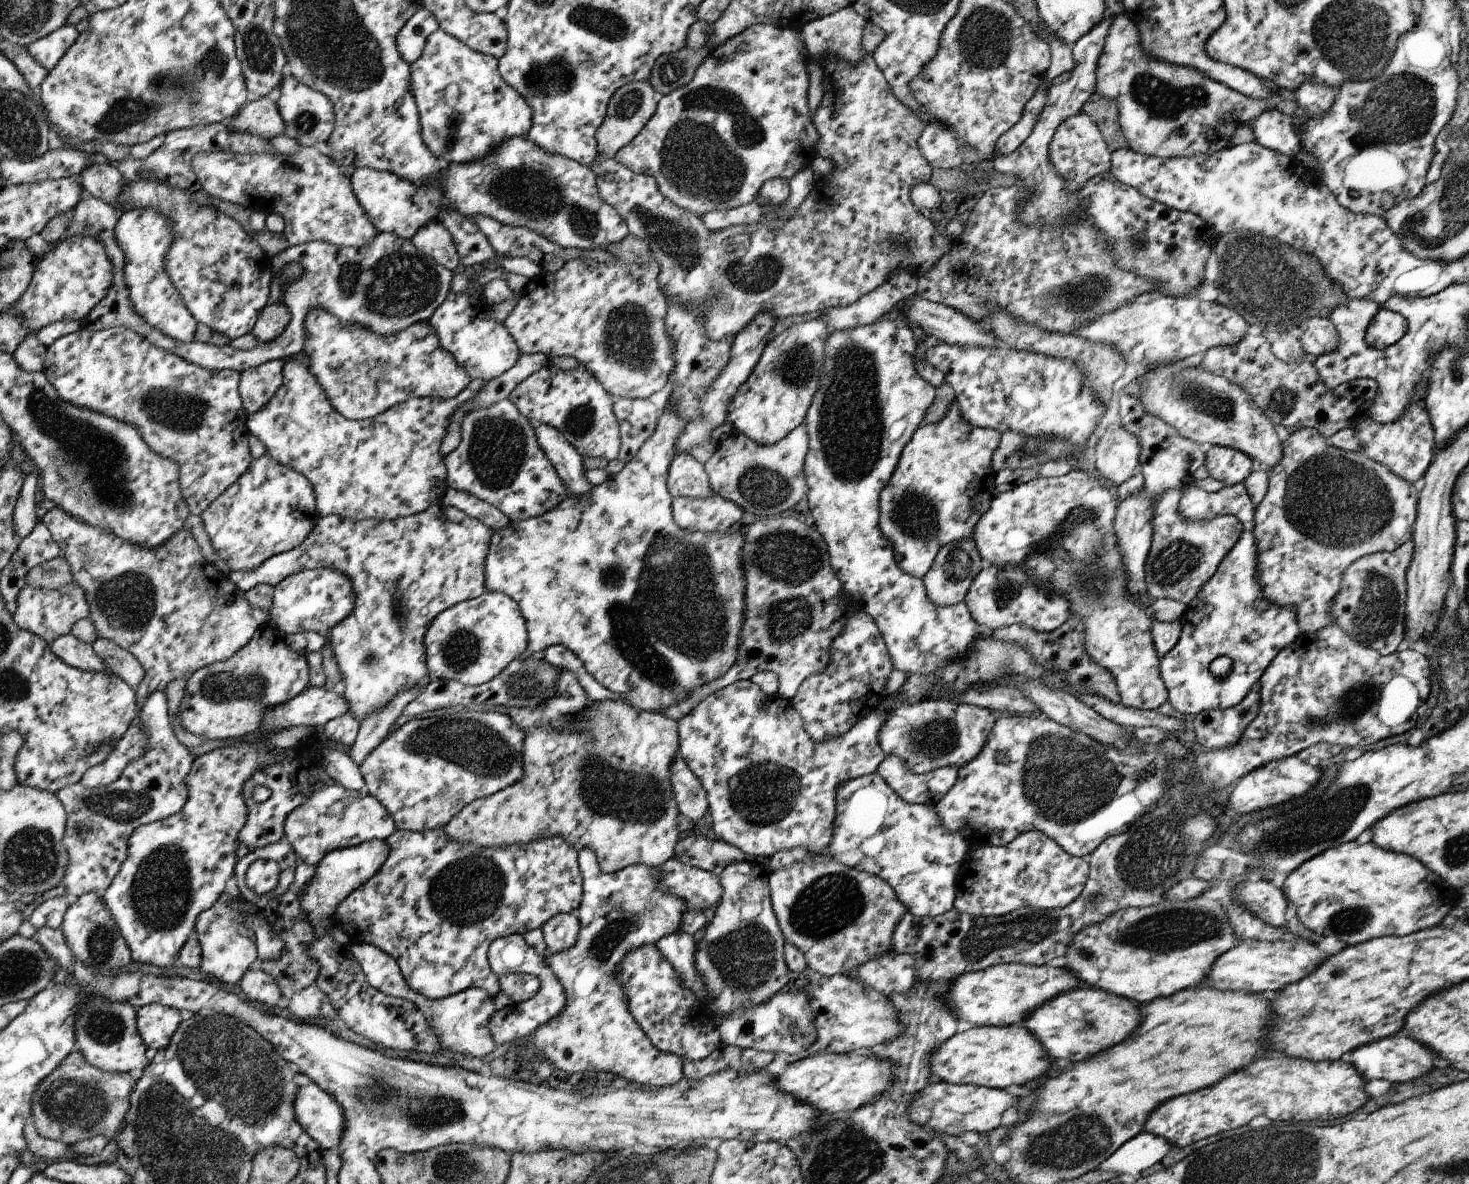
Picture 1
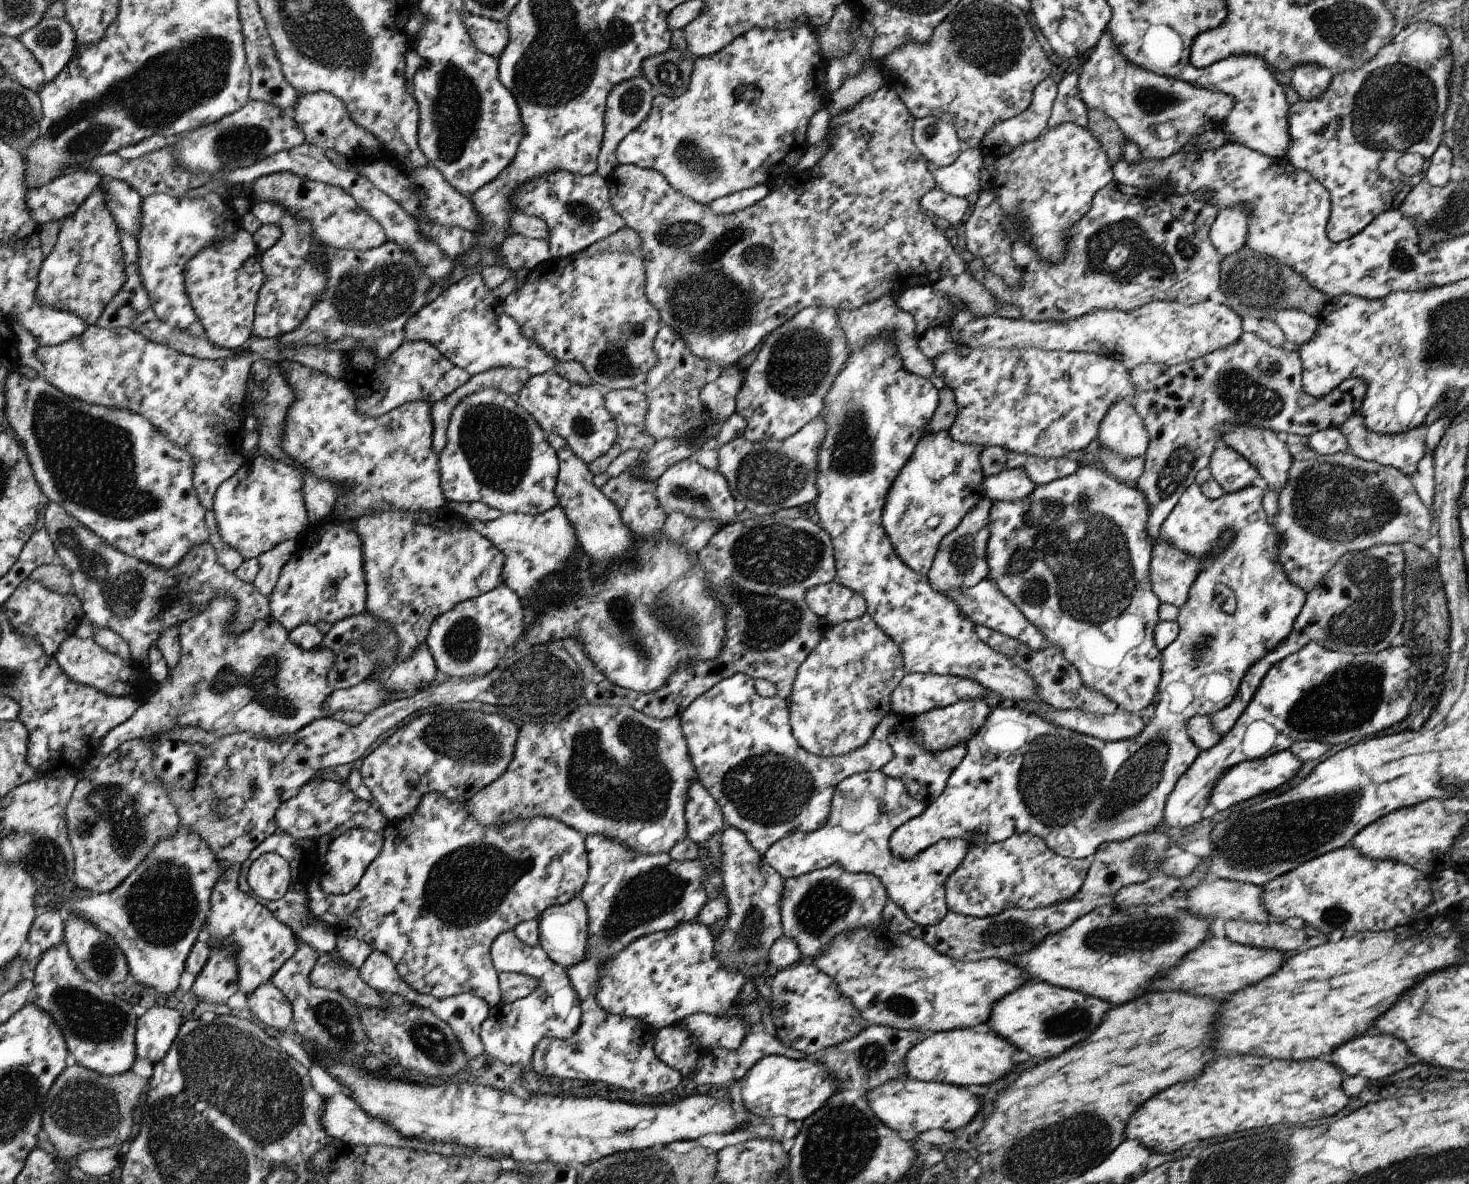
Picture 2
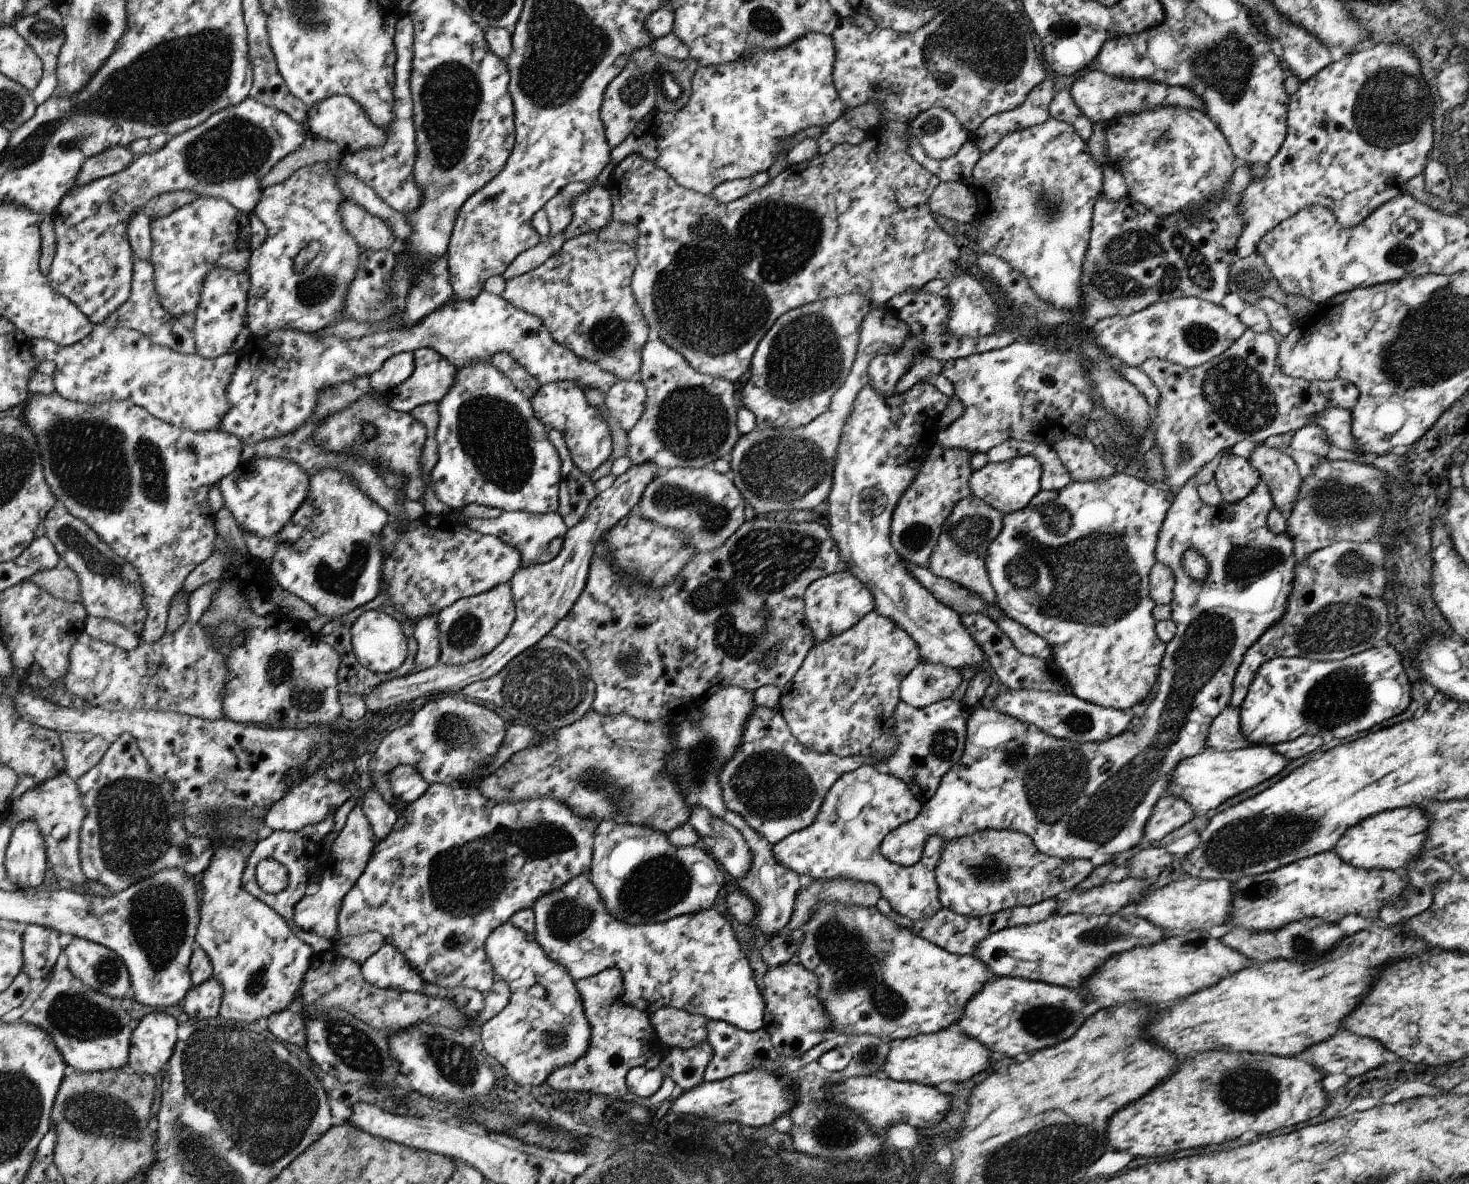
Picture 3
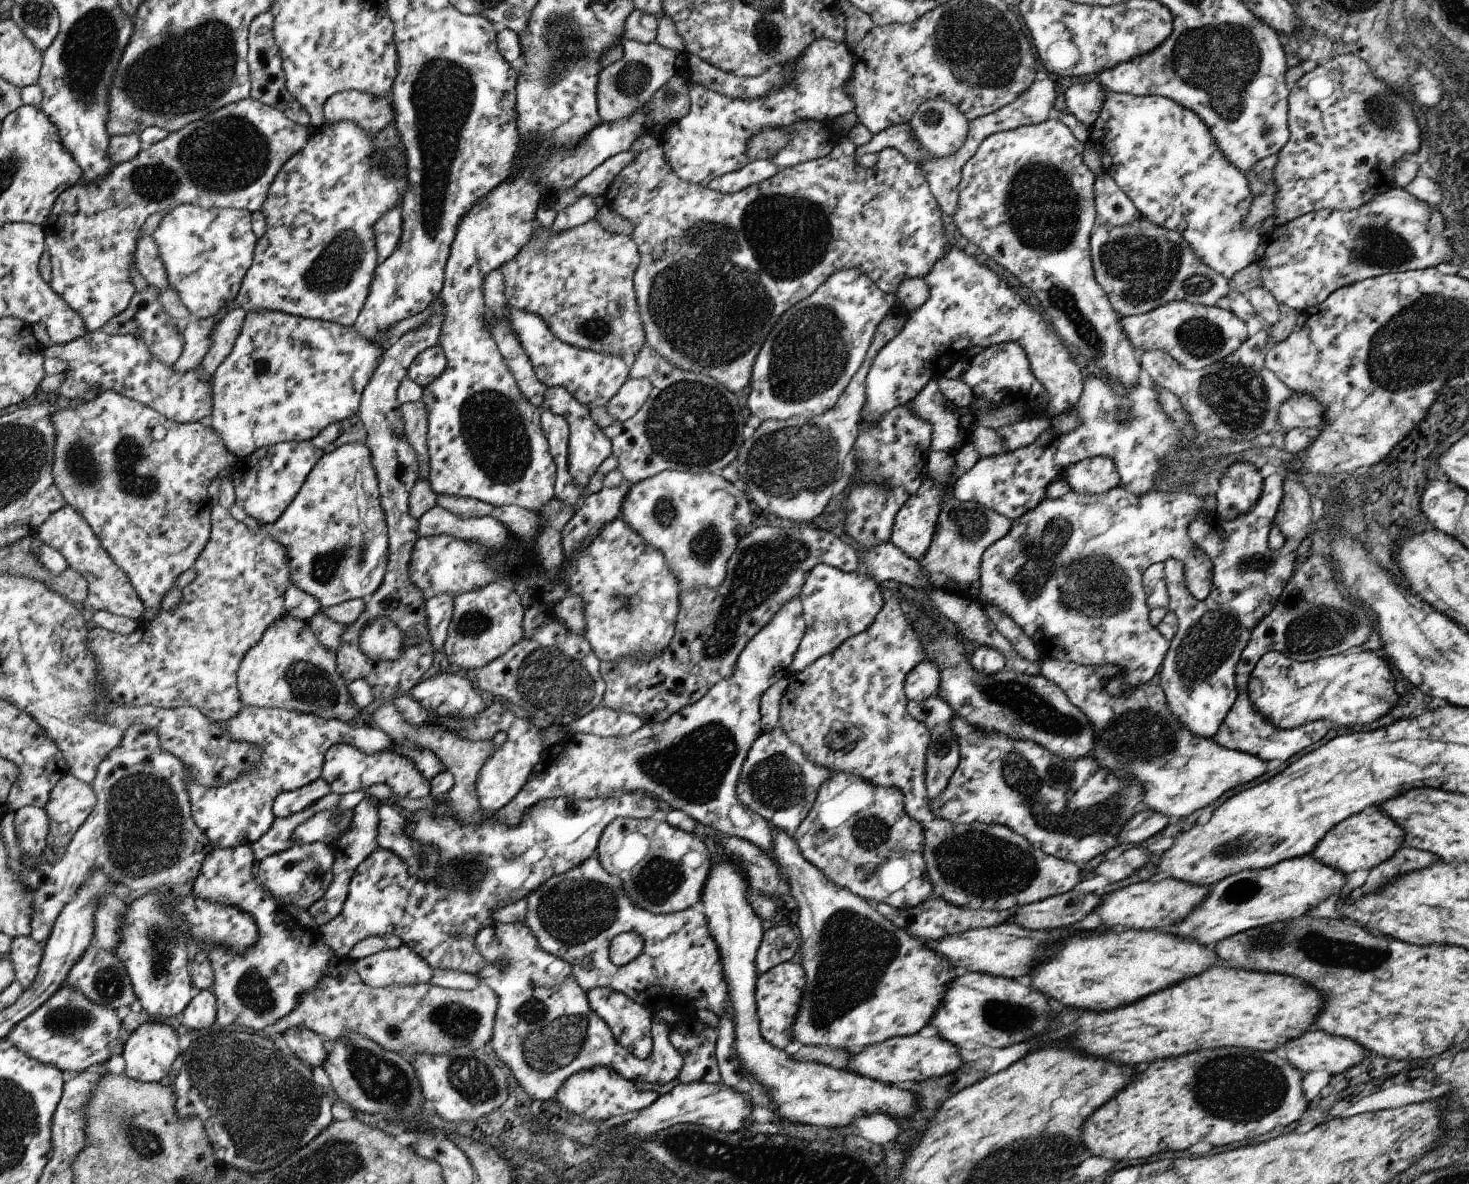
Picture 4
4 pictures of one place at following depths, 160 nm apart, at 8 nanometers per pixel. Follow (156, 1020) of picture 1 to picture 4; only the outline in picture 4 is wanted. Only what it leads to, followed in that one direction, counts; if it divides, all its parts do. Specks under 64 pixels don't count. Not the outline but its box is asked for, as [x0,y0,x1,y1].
[120,1021,179,1082]

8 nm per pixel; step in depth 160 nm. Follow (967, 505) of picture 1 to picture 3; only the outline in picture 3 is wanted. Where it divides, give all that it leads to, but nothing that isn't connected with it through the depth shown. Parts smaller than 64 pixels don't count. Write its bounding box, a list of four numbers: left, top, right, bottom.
[889,445,973,568]

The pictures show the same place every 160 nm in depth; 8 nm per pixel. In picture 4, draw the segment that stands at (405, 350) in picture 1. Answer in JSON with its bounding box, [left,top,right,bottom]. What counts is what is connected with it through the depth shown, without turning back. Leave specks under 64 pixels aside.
[405,344,445,388]

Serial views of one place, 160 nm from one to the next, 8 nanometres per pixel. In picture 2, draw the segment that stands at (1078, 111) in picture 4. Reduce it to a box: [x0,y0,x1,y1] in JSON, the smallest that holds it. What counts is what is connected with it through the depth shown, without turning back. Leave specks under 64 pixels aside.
[1077,30,1234,159]

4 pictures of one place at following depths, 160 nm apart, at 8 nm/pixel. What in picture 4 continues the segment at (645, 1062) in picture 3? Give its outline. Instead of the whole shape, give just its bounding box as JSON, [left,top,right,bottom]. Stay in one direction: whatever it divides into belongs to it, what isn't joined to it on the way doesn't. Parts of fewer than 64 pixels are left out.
[555,987,657,1121]

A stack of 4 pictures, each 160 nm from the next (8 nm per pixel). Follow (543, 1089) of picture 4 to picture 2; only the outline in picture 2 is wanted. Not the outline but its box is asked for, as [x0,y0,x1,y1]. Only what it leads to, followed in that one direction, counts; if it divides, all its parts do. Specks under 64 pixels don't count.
[478,931,581,1066]

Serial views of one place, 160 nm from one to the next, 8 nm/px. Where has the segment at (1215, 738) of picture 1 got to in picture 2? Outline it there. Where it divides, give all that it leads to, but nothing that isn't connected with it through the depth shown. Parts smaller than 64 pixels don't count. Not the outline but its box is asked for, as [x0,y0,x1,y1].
[1209,545,1404,737]

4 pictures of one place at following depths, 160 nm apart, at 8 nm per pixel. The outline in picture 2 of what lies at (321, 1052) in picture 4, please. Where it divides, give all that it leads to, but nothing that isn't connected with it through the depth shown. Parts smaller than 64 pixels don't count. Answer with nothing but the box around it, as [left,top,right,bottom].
[246,980,292,1030]

